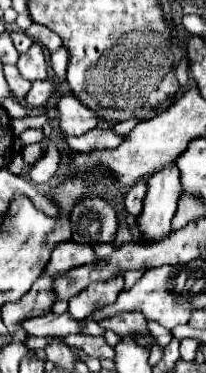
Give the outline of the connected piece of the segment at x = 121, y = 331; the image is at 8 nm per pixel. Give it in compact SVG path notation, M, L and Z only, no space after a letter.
M125 312L121 316L113 316L109 320L101 320L101 328L115 332L119 338L135 336L137 344L141 344L143 348L151 348L157 342L155 336L147 328L145 316L141 316L139 312Z

